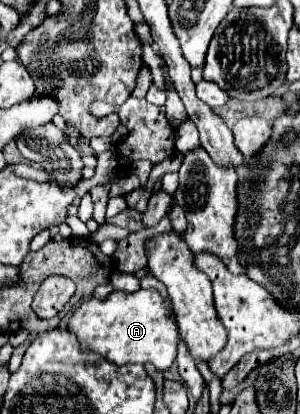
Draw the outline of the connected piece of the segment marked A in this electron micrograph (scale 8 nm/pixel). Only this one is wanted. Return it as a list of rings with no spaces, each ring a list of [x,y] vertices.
[[[113,290],[105,300],[85,300],[69,320],[69,330],[75,332],[83,350],[93,350],[117,366],[125,364],[155,364],[159,370],[169,370],[177,356],[179,328],[173,308],[165,306],[163,296],[155,290],[121,292]]]

